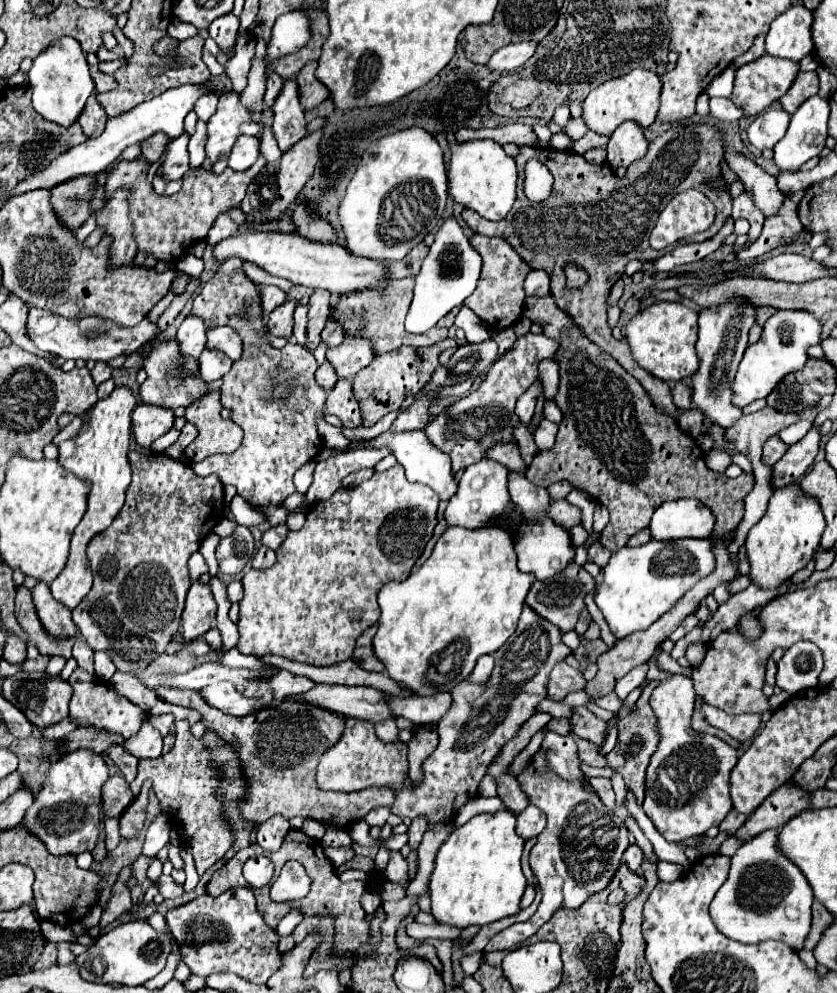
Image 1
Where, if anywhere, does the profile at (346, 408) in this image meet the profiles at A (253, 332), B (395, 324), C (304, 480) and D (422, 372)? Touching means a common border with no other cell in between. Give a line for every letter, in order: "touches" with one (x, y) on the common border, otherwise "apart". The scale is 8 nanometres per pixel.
A: touches (326, 401)
B: apart
C: apart
D: touches (357, 400)

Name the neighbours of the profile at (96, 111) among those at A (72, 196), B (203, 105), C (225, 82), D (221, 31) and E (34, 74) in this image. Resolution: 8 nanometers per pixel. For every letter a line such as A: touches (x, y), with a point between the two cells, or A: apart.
A: apart
B: apart
C: touches (102, 132)
D: apart
E: touches (84, 106)

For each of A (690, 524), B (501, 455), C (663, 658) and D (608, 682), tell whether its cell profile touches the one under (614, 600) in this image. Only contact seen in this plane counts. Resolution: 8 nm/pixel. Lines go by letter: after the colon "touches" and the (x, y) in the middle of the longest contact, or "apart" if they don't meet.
A: touches (680, 538)
B: apart
C: apart
D: touches (679, 601)

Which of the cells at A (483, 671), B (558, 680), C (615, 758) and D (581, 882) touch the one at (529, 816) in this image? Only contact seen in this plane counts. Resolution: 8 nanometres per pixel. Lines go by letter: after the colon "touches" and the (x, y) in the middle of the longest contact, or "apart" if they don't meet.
A: apart
B: apart
C: apart
D: touches (544, 815)

